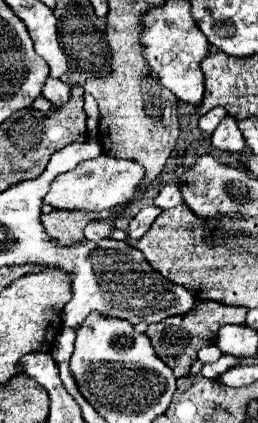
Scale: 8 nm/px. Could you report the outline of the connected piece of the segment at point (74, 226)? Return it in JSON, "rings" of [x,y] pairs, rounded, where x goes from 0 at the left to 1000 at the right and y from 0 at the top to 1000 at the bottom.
{"rings":[[[202,496],[194,506],[163,506],[155,520],[202,567],[217,567],[240,582],[310,577],[326,567],[326,539],[341,525],[403,520],[426,511],[450,511],[457,496],[411,496],[411,501],[256,501],[256,496]]]}

